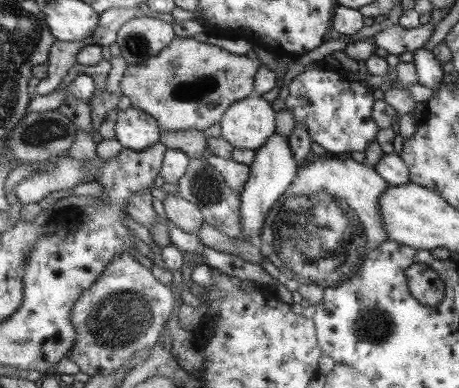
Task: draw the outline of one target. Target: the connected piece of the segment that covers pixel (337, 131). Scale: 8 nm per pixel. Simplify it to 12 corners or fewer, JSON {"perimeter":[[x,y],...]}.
{"perimeter":[[312,67],[284,88],[285,110],[335,156],[379,126],[371,92]]}

